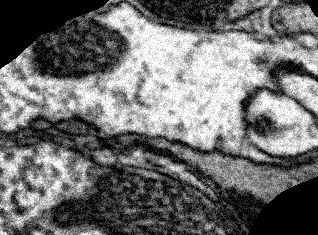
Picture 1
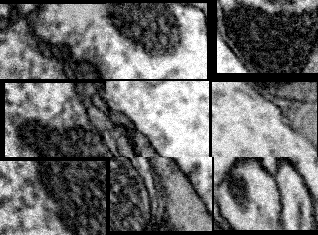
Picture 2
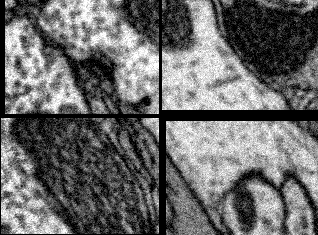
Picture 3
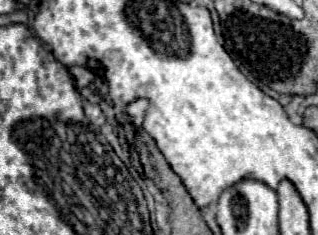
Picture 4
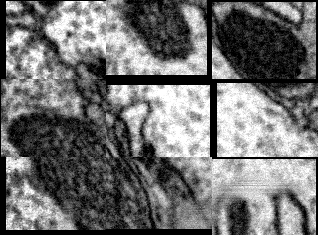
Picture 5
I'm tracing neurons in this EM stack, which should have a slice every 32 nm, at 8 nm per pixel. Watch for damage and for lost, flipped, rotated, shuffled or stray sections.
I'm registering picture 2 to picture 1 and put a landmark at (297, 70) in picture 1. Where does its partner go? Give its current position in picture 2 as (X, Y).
(296, 161)

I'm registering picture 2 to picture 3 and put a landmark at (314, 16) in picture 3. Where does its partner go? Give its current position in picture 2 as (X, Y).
(313, 22)

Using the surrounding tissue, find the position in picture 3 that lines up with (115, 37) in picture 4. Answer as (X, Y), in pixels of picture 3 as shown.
(120, 33)

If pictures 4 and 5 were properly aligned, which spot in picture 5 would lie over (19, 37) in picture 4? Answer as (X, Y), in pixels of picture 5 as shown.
(25, 38)

